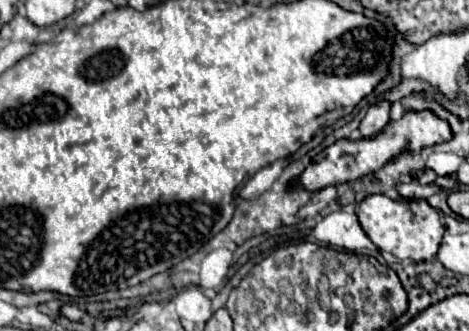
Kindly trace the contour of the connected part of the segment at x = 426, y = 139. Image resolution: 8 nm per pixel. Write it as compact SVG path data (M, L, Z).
M431 110L405 112L397 122L389 120L389 124L379 134L375 134L375 138L359 138L359 140L341 138L335 144L321 150L319 154L315 154L311 164L301 172L299 186L305 188L307 192L317 192L325 186L339 186L343 182L353 182L357 178L363 178L363 176L379 170L379 166L383 166L383 162L391 162L391 158L395 158L395 154L403 154L403 150L419 152L427 146L435 146L435 144L447 142L451 138L453 138L453 130L451 130L449 122L441 120Z

